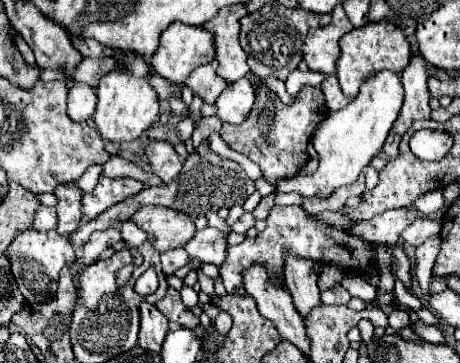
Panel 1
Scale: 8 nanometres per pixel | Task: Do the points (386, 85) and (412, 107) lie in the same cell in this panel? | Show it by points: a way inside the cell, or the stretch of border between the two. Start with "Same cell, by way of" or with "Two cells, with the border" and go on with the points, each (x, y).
Two cells, with the border (369, 165), (371, 160), (377, 154), (380, 154), (390, 130), (397, 121), (399, 112), (403, 107), (405, 93), (401, 82), (401, 73)

